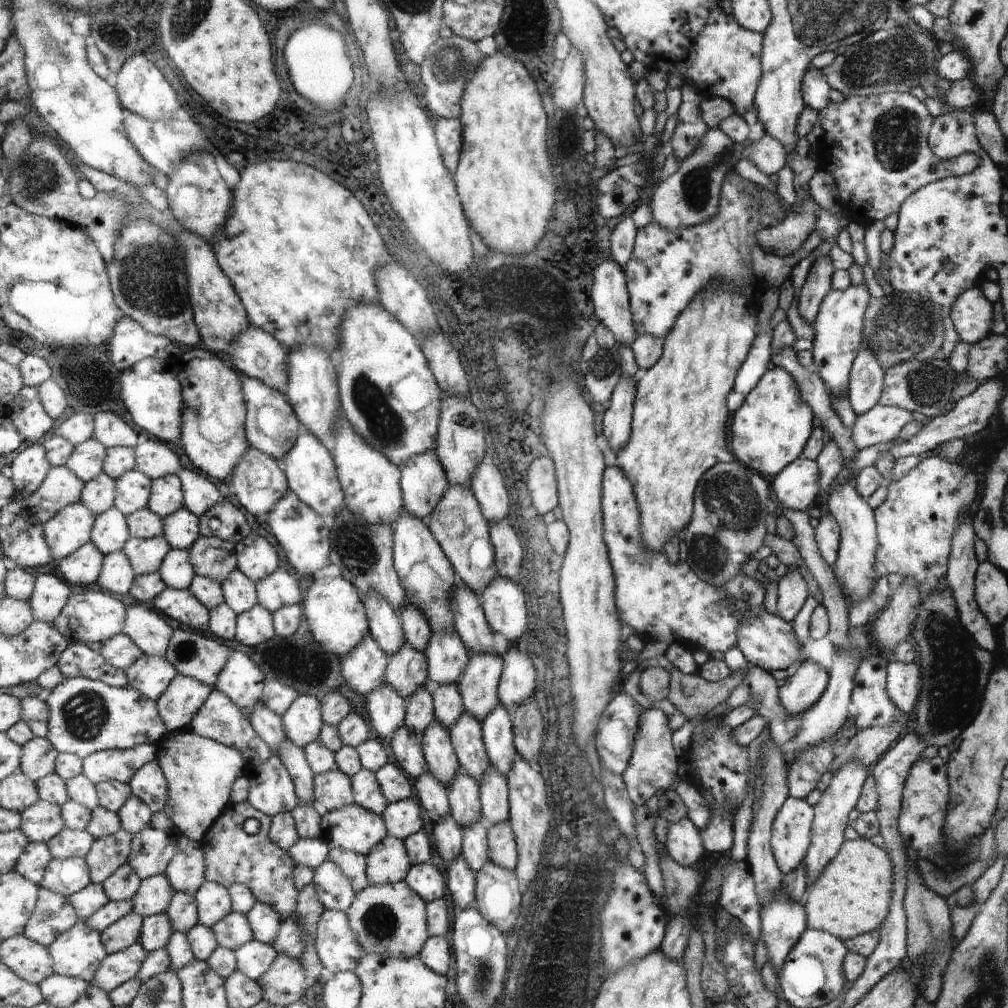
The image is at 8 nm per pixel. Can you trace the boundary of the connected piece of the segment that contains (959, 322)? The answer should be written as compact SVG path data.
M972 287L959 296L948 318L961 340L973 345L991 332L993 316L993 303L986 299L982 289Z

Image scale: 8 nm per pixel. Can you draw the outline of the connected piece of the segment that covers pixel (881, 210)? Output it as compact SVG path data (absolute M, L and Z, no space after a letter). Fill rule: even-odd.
M884 92L882 94L845 96L842 102L831 102L826 106L825 110L818 112L817 123L820 124L824 131L824 140L816 151L815 159L818 163L818 169L824 172L830 172L830 176L832 176L834 182L836 182L836 188L838 188L840 194L840 196L838 196L838 204L840 204L840 208L842 208L843 217L867 228L876 220L884 220L887 216L890 216L890 214L896 214L906 200L923 186L952 176L964 176L976 170L976 167L979 165L978 154L963 153L955 157L939 157L933 152L930 144L926 144L926 134L930 134L931 124L934 120L935 118L930 115L930 112L926 109L926 105L920 102L918 97L914 97L911 93L908 94L908 92Z

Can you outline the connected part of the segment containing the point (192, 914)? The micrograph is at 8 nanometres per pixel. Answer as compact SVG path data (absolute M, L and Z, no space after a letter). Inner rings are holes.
M176 891L167 913L172 917L172 924L178 932L188 934L200 924L199 904L196 895Z

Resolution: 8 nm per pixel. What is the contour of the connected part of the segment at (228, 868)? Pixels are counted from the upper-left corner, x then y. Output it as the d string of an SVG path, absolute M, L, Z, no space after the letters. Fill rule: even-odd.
M248 801L238 804L232 803L216 824L208 831L202 841L207 849L208 881L227 885L230 889L233 884L247 884L252 889L258 902L272 905L279 912L283 922L295 914L298 891L294 884L293 873L296 865L287 850L278 848L270 840L269 828L272 817L263 815ZM248 818L256 818L260 822L260 831L250 835L244 831L244 822Z

